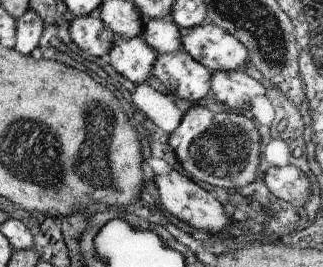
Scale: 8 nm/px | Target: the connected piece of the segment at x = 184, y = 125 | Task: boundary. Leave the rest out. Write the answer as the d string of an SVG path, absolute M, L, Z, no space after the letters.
M191 104L191 108L183 114L179 126L167 136L171 150L175 148L175 158L185 174L189 174L195 182L207 182L209 186L243 186L249 184L255 176L257 168L257 152L259 152L259 134L249 118L227 112L209 112L209 106Z

